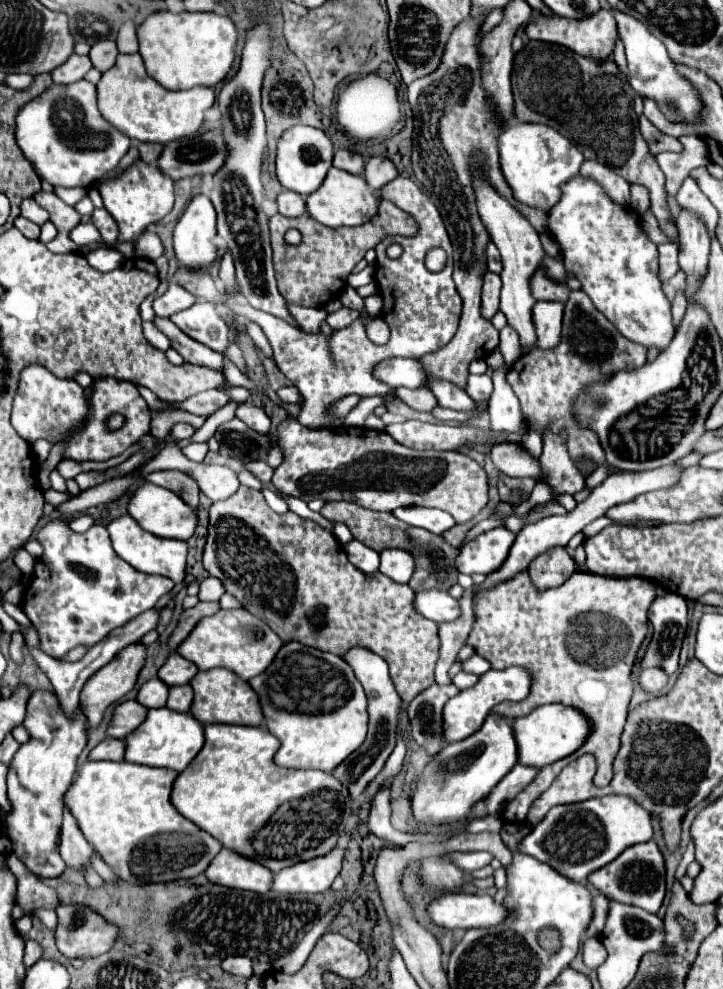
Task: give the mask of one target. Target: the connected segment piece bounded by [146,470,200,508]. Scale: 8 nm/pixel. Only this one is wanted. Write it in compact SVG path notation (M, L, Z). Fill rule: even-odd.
M162 470L162 472L152 472L146 480L152 482L152 484L164 486L164 488L176 492L184 502L188 502L190 506L198 508L200 488L196 486L196 480L194 480L190 474L184 474L184 472L180 472L180 470L170 470L170 472L166 474L166 470Z

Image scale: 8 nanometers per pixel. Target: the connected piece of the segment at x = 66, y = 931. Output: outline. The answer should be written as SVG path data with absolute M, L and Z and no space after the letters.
M58 904L56 914L58 914L56 944L58 944L58 950L70 960L72 958L94 958L94 956L106 954L114 946L114 942L120 934L118 926L110 924L96 910L82 906L82 904Z

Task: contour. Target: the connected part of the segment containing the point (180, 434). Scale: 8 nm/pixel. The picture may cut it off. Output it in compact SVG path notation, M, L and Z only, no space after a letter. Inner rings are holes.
M180 422L180 424L172 426L172 430L170 430L170 434L172 434L176 440L192 438L192 434L194 434L194 432L196 432L196 428L194 428L194 426L188 426L188 424L184 424L184 422Z

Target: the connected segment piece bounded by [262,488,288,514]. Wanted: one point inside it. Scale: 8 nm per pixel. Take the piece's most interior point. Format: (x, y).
(274, 500)

